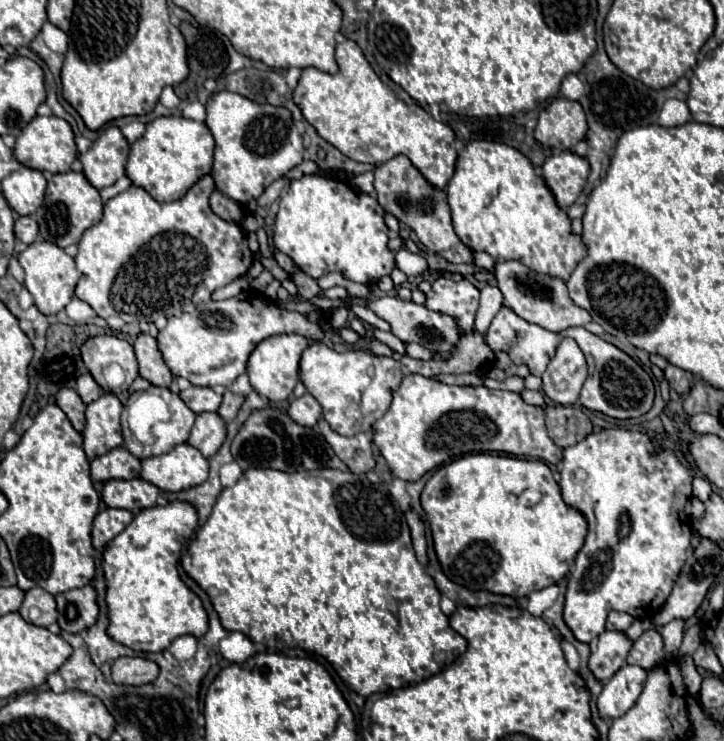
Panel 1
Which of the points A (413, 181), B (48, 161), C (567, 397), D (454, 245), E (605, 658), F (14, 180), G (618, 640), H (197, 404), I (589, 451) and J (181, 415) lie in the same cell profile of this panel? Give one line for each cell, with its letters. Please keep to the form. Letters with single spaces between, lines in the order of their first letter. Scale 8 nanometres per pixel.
A D
B
C
E G
F
H
I
J

